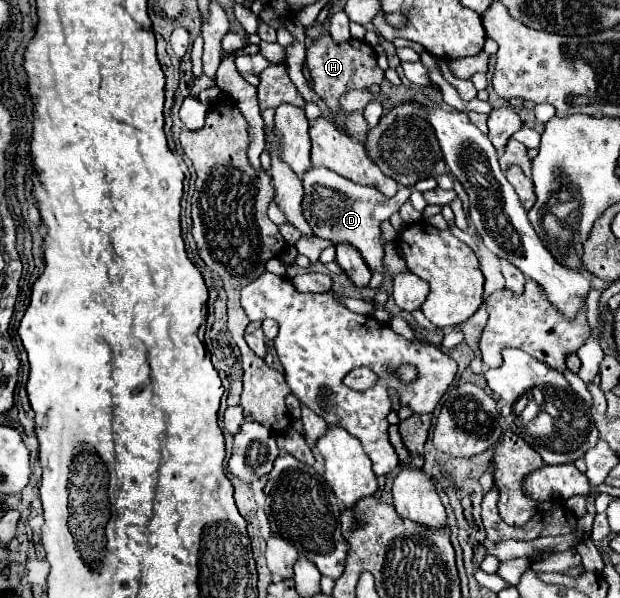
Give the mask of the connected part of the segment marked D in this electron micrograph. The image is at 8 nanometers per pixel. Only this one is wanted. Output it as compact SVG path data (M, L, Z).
M310 167L302 175L302 185L304 185L304 217L312 225L316 237L330 239L334 245L336 243L354 245L364 257L364 261L370 265L370 271L384 273L382 269L384 245L380 223L388 219L394 211L398 211L406 201L410 201L412 189L400 187L398 193L388 199L382 193L378 193L378 189L352 183L326 167Z

